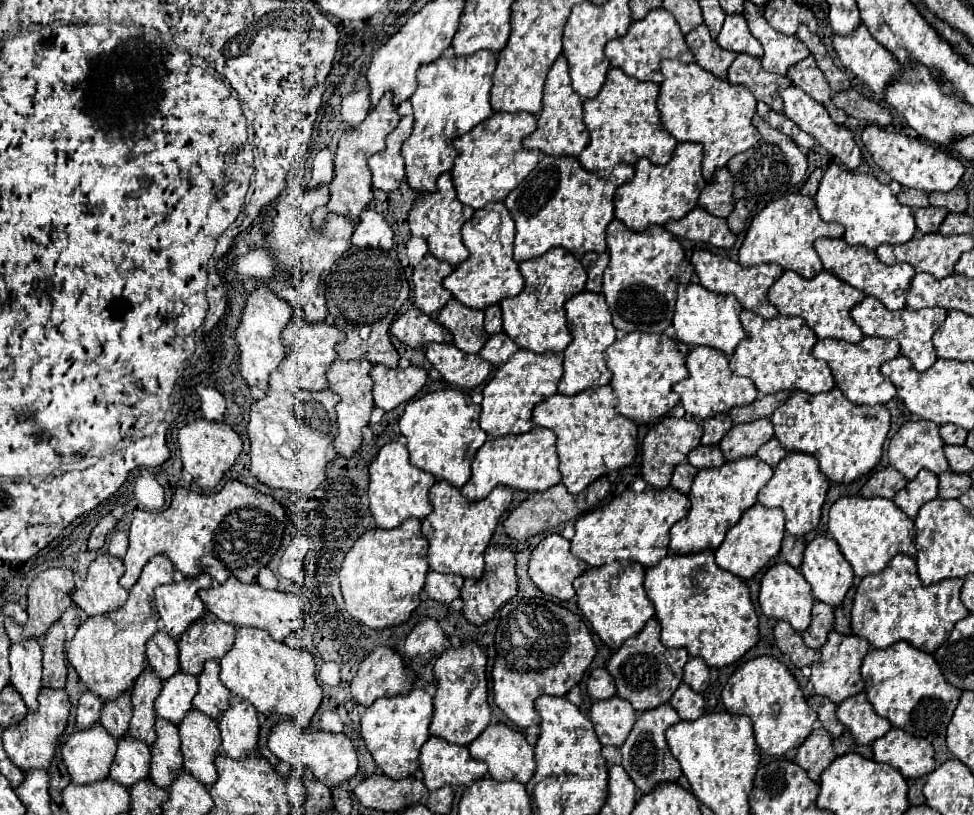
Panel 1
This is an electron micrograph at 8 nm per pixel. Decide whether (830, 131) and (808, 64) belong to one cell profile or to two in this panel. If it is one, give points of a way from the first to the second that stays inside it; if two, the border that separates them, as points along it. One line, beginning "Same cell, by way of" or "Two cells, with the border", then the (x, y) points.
Two cells, with the border (792, 85), (802, 88), (816, 102), (822, 104), (836, 124), (844, 125)

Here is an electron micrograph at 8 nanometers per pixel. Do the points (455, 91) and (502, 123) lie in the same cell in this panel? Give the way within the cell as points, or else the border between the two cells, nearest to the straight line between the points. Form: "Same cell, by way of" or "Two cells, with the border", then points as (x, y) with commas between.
Two cells, with the border (451, 173), (459, 154), (458, 150), (454, 148), (453, 141), (463, 136), (466, 132), (473, 130), (478, 124), (481, 124), (495, 113)

